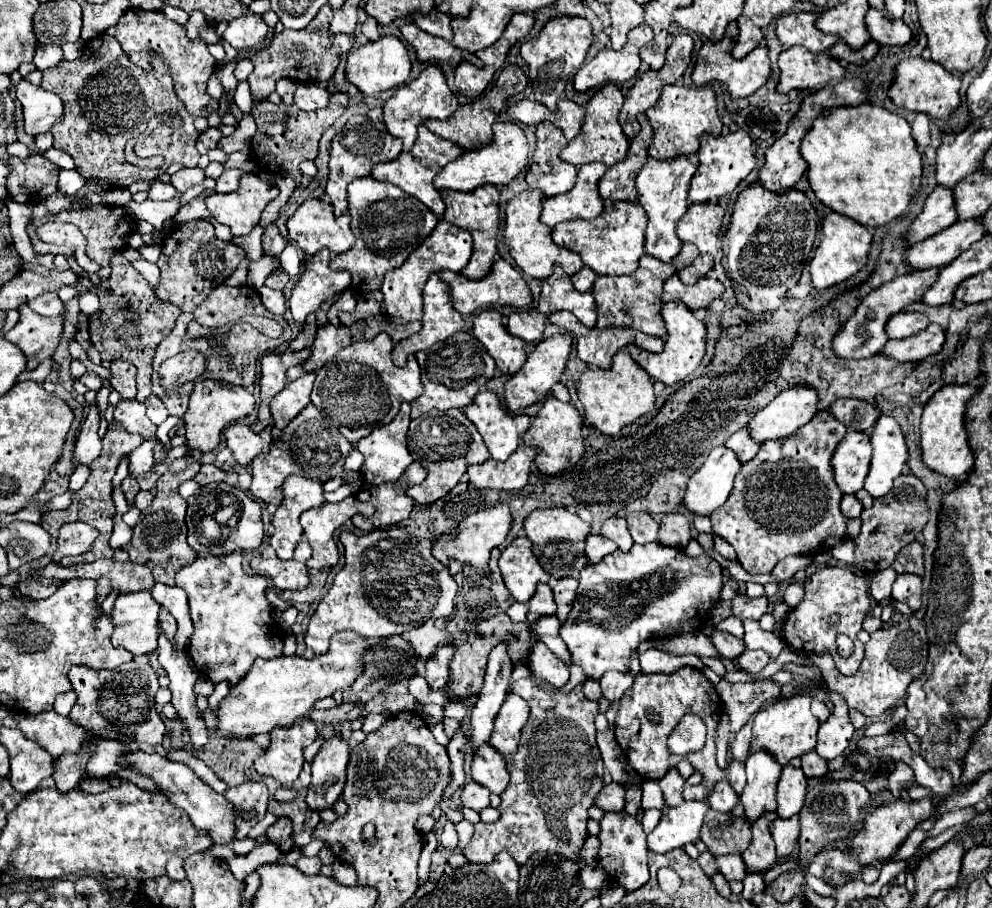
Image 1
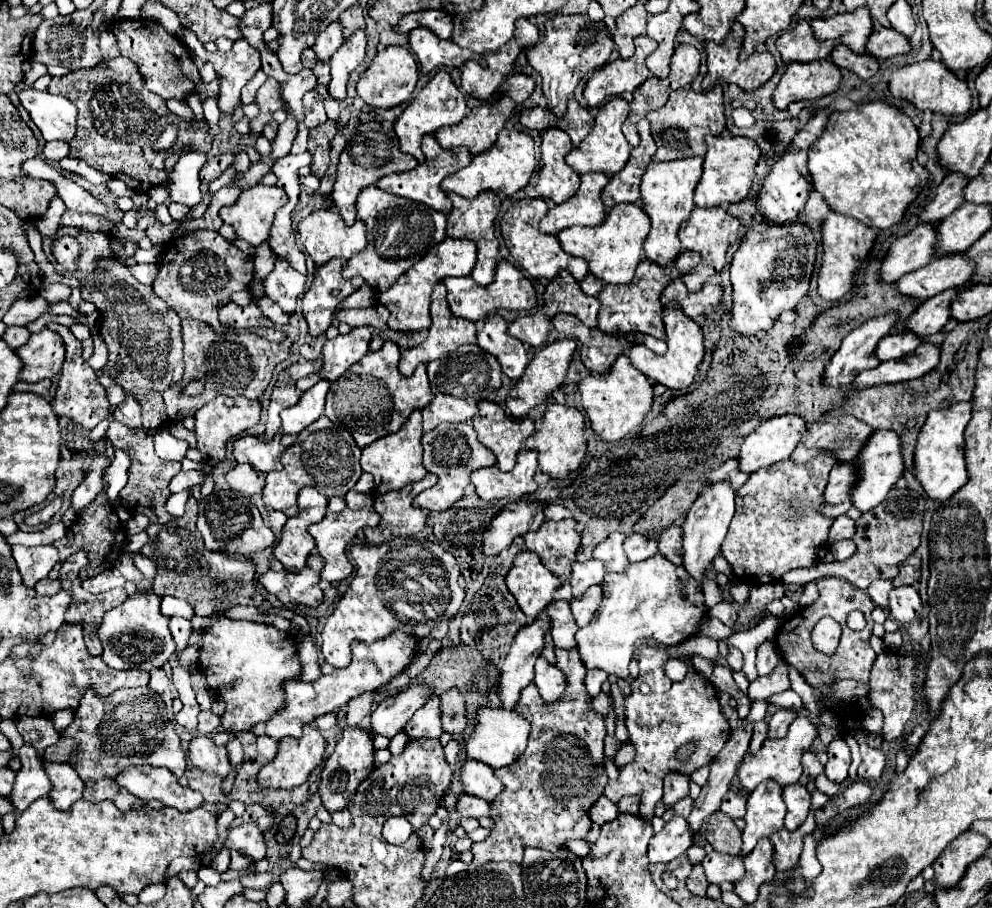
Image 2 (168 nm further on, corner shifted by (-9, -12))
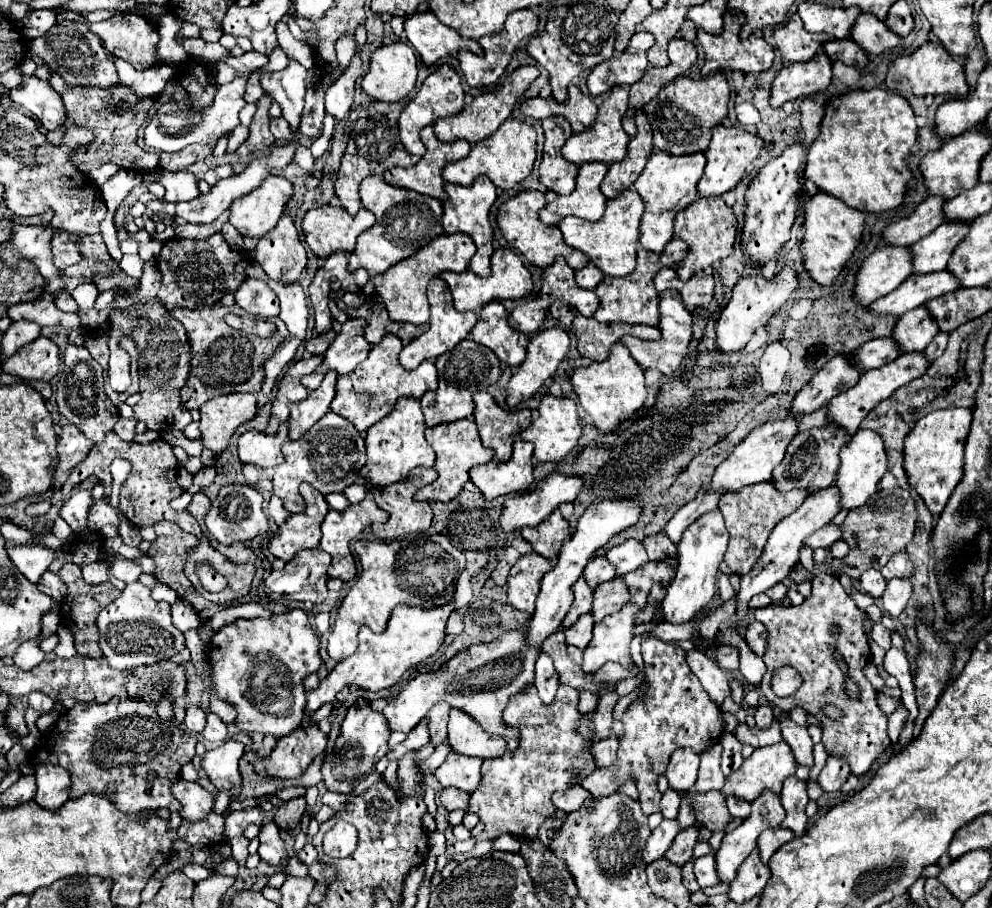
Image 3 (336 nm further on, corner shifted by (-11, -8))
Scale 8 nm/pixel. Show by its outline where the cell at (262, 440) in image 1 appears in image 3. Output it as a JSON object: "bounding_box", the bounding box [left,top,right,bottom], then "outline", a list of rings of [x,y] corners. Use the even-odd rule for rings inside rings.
{"bounding_box":[239,430,287,468],"outline":[[[249,430],[239,436],[239,458],[241,462],[253,462],[263,468],[279,466],[285,458],[281,454],[281,444],[287,432],[267,436],[257,430]]]}

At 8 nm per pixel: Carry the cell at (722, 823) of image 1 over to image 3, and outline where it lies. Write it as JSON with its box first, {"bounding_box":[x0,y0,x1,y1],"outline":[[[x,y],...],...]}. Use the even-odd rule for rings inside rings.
{"bounding_box":[691,792,731,832],"outline":[[[707,792],[699,798],[691,800],[693,810],[701,826],[709,832],[725,832],[727,824],[731,822],[731,814],[725,806],[725,796],[721,792]]]}

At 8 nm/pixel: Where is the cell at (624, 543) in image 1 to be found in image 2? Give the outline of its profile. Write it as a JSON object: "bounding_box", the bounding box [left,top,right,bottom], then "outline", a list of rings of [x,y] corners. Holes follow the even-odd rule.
{"bounding_box":[593,532,627,572],"outline":[[[613,532],[605,542],[593,550],[593,558],[605,562],[605,572],[623,572],[627,568],[627,556],[623,552],[625,534]]]}

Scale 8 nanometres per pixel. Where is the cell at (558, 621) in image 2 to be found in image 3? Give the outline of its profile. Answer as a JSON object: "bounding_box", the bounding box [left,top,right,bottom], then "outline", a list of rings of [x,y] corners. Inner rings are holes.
{"bounding_box":[563,614,593,650],"outline":[[[591,614],[579,616],[579,620],[573,626],[569,626],[569,628],[563,630],[565,636],[567,636],[567,644],[573,644],[573,646],[577,646],[577,648],[583,650],[591,642],[591,628],[593,628]]]}

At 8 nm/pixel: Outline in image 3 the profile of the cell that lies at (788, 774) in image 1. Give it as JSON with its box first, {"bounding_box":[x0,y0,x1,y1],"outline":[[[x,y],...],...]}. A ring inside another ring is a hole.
{"bounding_box":[781,778,809,836],"outline":[[[787,778],[781,790],[781,802],[787,810],[787,818],[783,820],[783,828],[793,830],[795,836],[803,836],[807,830],[807,816],[805,816],[805,804],[809,802],[807,796],[807,782],[799,778]]]}

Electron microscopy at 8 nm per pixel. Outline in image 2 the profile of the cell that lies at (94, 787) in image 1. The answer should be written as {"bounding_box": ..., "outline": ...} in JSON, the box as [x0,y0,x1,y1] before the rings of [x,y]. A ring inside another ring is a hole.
{"bounding_box":[61,688,187,810],"outline":[[[121,688],[107,698],[99,698],[93,690],[87,690],[81,698],[73,722],[61,732],[77,742],[79,752],[71,766],[77,770],[85,784],[83,800],[101,802],[113,800],[119,810],[143,808],[145,802],[137,796],[121,790],[113,778],[127,766],[165,766],[175,776],[183,776],[187,768],[187,756],[181,750],[181,740],[167,718],[165,704],[151,688]]]}

